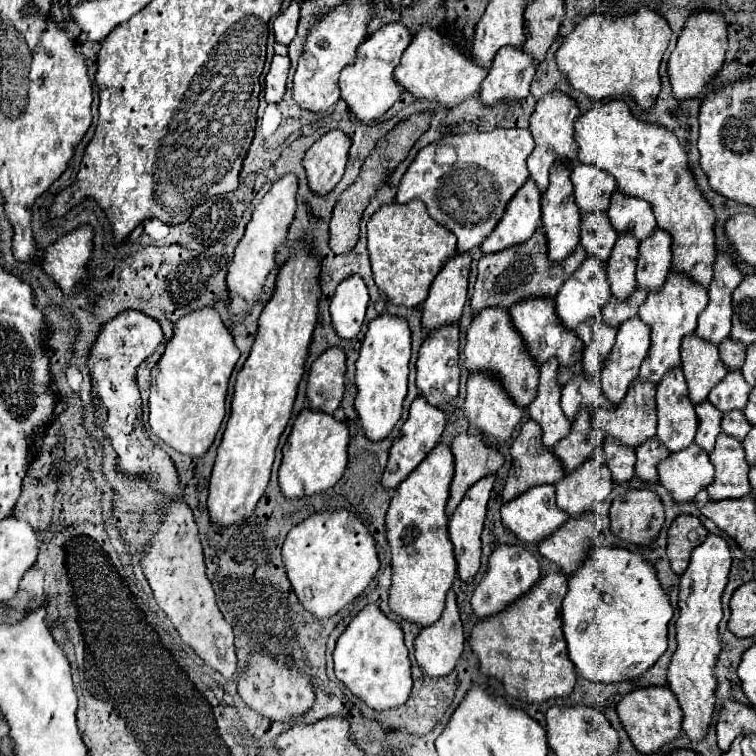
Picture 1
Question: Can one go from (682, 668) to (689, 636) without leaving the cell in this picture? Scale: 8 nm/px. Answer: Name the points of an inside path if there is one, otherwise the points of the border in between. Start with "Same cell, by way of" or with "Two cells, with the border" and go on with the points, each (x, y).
Same cell, by way of (687, 652)

